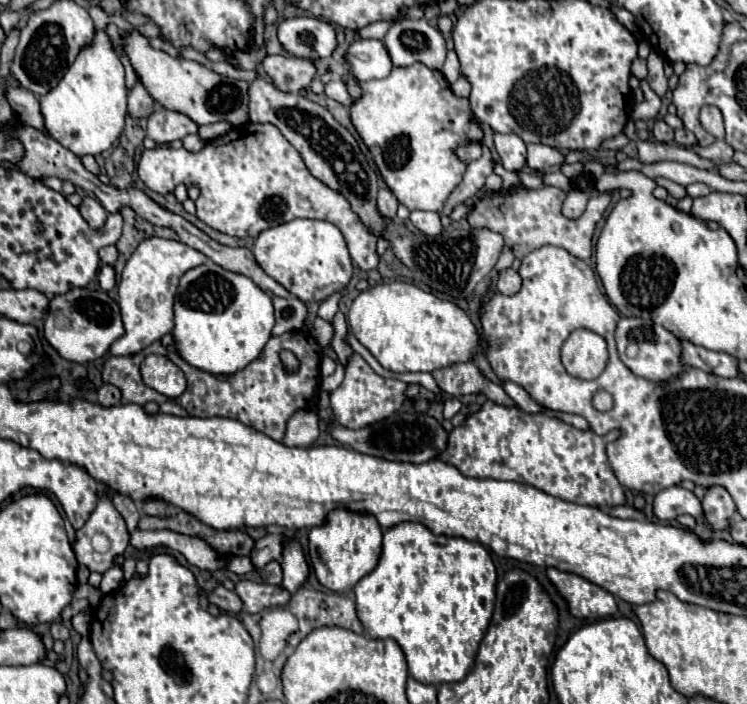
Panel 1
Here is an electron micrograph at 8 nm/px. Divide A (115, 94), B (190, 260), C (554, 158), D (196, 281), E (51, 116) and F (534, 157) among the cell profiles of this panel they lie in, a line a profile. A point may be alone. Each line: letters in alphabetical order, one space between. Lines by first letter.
A E
B
C F
D

